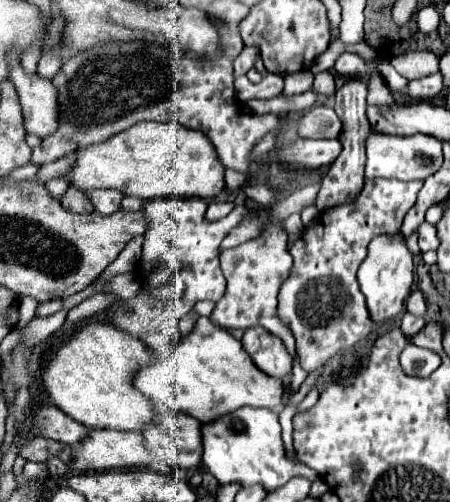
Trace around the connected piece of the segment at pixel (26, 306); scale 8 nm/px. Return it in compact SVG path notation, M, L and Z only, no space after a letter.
M20 297L20 323L18 325L24 325L26 321L30 321L32 315L36 313L36 307L38 307L38 301L36 299Z

